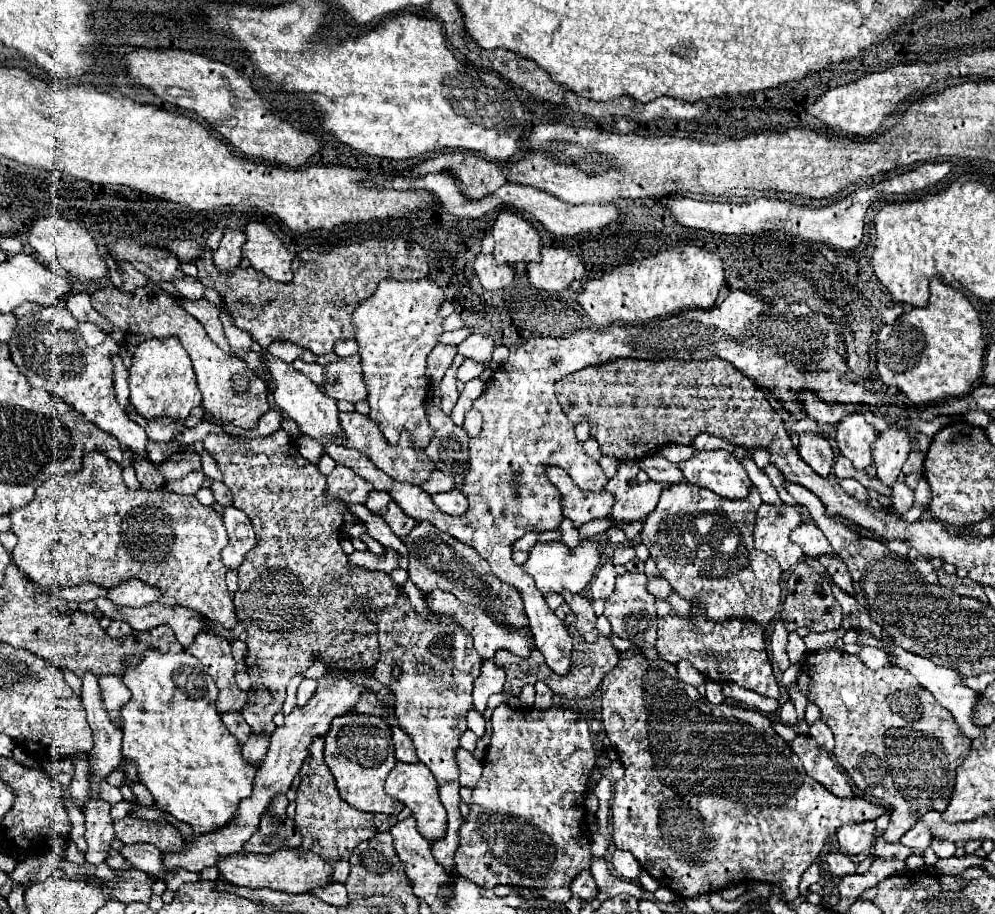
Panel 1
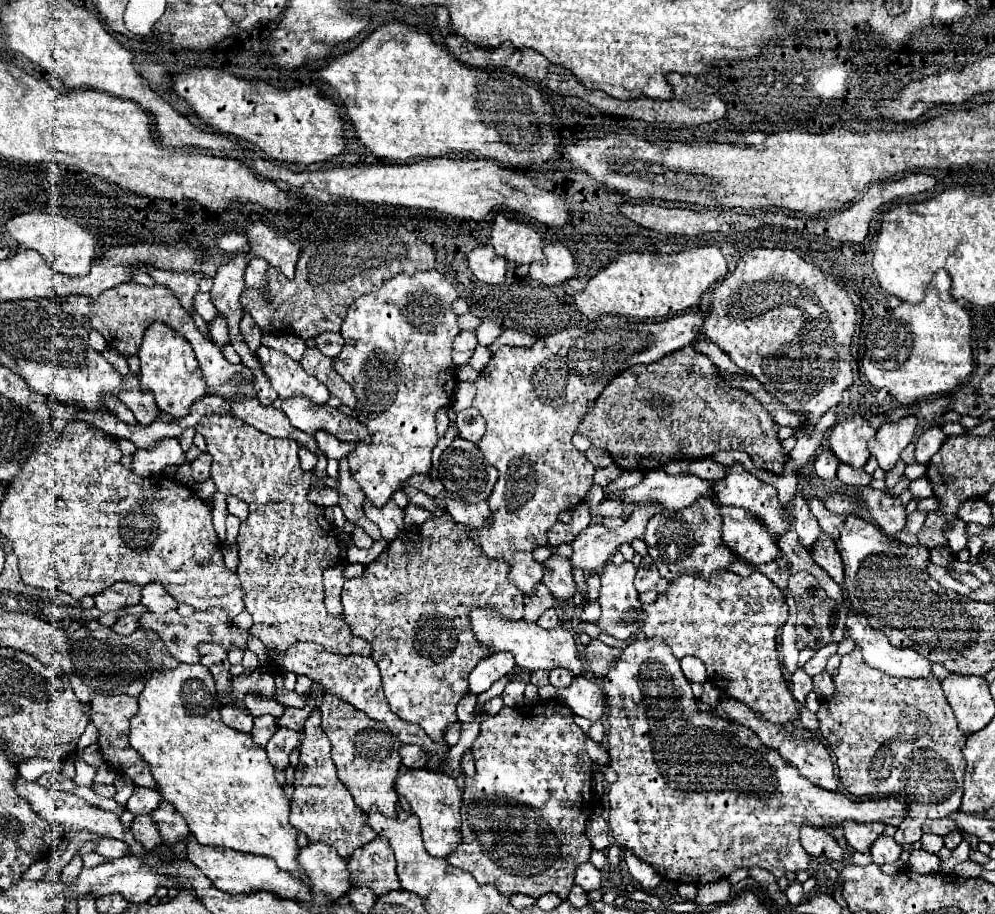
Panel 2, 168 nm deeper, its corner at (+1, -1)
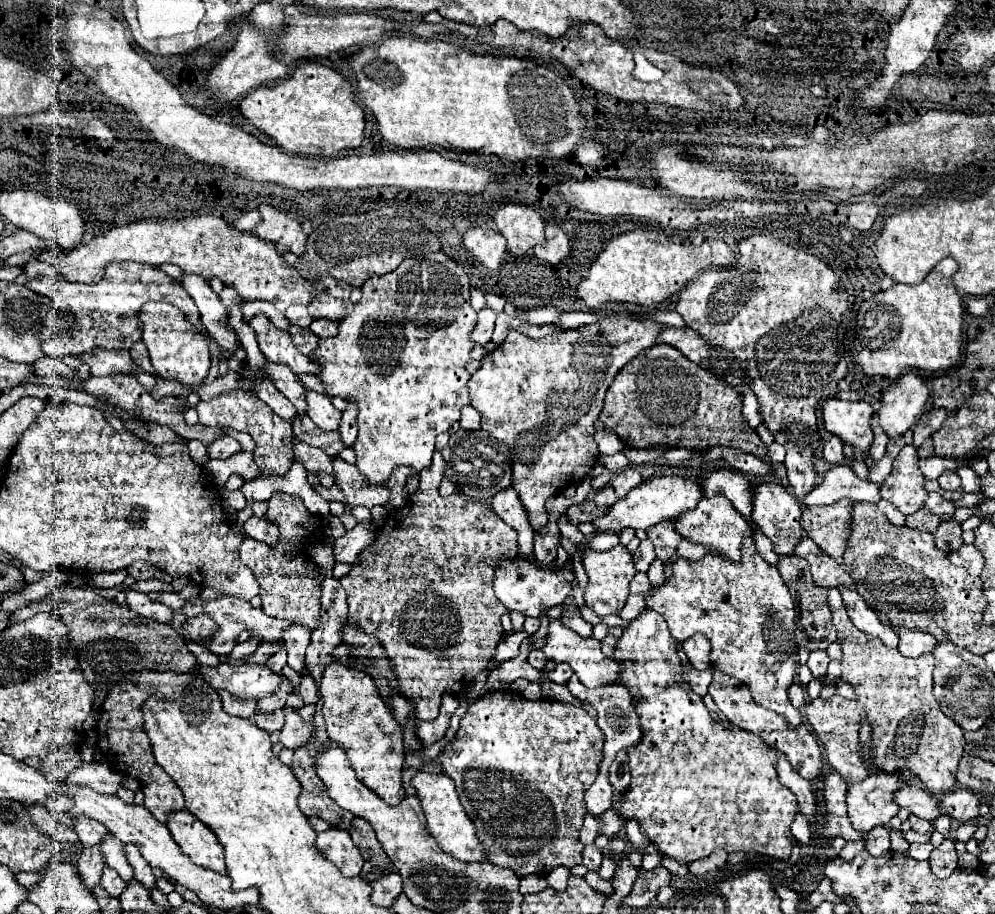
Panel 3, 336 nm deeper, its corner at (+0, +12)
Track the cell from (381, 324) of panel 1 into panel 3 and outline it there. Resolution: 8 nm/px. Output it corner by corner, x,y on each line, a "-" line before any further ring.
441,251
419,259
405,259
395,271
369,277
361,291
363,297
353,313
339,321
339,333
321,339
311,359
321,365
317,377
329,397
343,397
357,405
359,433
353,443
357,467
371,485
381,485
399,465
413,467
415,471
429,469
435,437
449,431
459,421
461,409
471,403
465,365
473,349
471,331
475,329
477,313
469,303
471,285
465,269

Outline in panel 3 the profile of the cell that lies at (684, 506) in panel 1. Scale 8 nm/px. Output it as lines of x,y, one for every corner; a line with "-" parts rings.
661,521
657,525
653,525
649,531
647,531
649,539
653,541
655,545
655,553
661,561
667,563
667,559
675,553
675,547
679,545
681,537
679,533
675,531
675,523
671,521

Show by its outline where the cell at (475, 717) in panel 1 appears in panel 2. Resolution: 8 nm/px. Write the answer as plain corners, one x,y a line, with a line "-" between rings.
468,692
468,694
462,698
462,702
458,704
458,718
460,718
462,724
464,724
464,722
472,722
474,706
476,706
476,694

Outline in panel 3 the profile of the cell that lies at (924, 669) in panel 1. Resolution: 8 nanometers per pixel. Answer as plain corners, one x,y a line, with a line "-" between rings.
839,585
839,591
843,597
843,605
845,605
851,621
857,625
859,631
869,633
873,637
879,637
887,647
897,647
897,643
899,643
897,633
893,629
885,627
877,619
877,613
871,607
865,607
865,601
863,601
863,597
859,597
857,591
851,591
843,585

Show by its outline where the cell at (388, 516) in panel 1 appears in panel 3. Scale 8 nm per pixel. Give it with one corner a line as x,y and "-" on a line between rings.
333,457
333,481
343,491
347,509
363,505
367,509
385,505
389,501
389,489
371,485
355,465
345,463
341,457

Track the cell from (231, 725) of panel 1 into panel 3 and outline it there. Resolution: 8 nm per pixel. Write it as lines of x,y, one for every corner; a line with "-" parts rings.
219,691
221,695
221,701
223,701
223,709
225,713
229,715
235,715
235,717
251,717
257,709
257,701
255,699
239,699
227,691

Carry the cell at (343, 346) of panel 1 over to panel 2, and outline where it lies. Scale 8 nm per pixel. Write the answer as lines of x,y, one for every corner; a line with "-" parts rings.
326,332
326,334
320,334
316,338
316,348
324,356
330,356
330,358
336,358
340,354
342,346
344,346
344,338
338,332

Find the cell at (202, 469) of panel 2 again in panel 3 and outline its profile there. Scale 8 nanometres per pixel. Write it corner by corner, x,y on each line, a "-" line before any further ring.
229,435
217,439
217,441
213,441
213,443
209,445
209,455
211,455
211,459
227,459
227,457
231,457
231,455
235,455
235,453
241,453
241,451
243,451
243,449
241,449
239,441
233,439
233,437
229,437

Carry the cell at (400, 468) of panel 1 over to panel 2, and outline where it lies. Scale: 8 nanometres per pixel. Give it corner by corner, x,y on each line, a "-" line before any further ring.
294,396
292,400
282,402
282,412
288,416
290,424
310,436
318,430
326,430
328,434
336,434
338,440
344,442
368,442
370,432
356,418
346,416
338,408
332,406
314,406
304,396

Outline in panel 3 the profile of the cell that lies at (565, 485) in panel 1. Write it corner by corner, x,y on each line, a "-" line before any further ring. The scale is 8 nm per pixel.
625,467
625,469
619,471
617,477
613,479
613,489
617,491
619,497
625,497
625,495
627,495
635,485
639,485
641,481
643,481
643,477
641,477
641,473
639,473
637,469

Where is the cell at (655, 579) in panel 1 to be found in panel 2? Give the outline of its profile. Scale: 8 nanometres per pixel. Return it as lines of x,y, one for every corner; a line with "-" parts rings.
644,556
642,562
640,562
640,566
638,566
638,574
636,574
636,578
634,578
636,590
642,594
642,592
646,592
646,590
656,588
658,578
660,578
660,576
658,576
658,568
654,566
652,558
650,558
650,556

